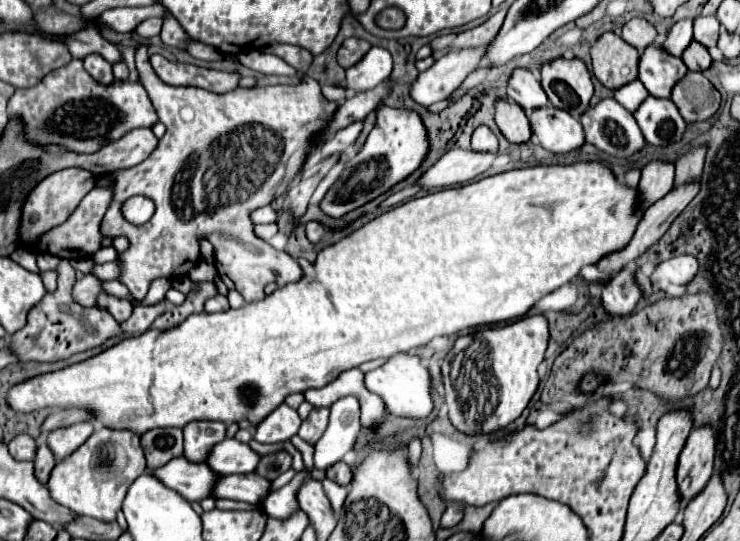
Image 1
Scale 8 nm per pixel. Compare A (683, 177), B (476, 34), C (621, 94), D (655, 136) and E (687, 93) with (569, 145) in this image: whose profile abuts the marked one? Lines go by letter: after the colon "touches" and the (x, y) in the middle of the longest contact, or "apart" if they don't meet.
A: apart
B: apart
C: apart
D: apart
E: apart

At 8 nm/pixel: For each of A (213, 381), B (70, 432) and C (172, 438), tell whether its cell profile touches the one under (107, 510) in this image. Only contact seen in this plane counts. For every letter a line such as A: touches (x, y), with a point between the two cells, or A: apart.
A: touches (120, 429)
B: touches (78, 447)
C: touches (143, 452)

